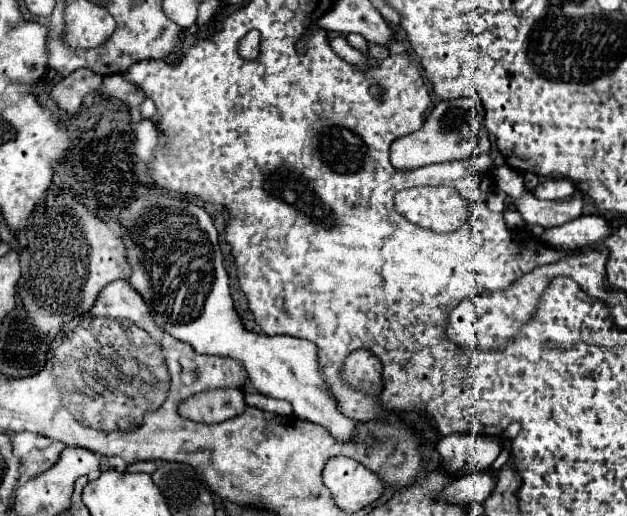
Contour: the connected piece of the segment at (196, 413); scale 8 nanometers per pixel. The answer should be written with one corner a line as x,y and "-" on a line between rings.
219,388
219,390
205,390
185,398
179,404
179,414
187,420
219,424
223,420
239,416
245,406
247,404
241,390

